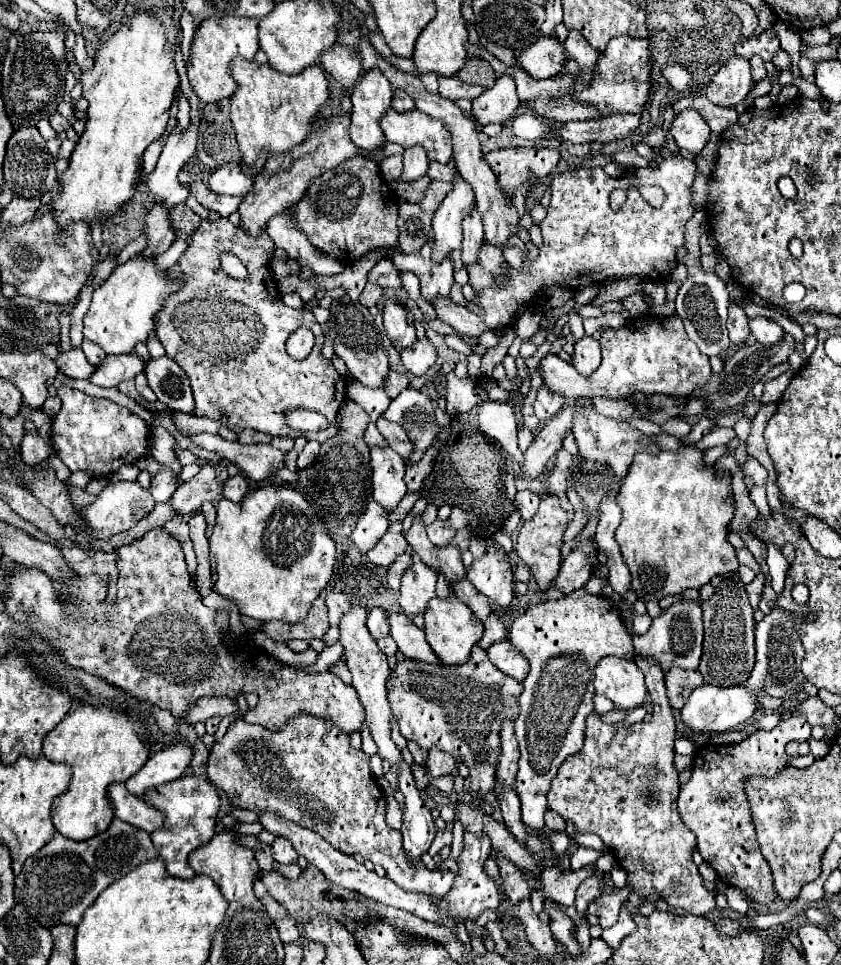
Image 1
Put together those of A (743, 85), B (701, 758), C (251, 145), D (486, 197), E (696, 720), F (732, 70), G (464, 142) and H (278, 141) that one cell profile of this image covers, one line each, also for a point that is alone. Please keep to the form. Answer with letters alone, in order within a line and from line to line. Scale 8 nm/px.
A F
B
C H
D G
E

